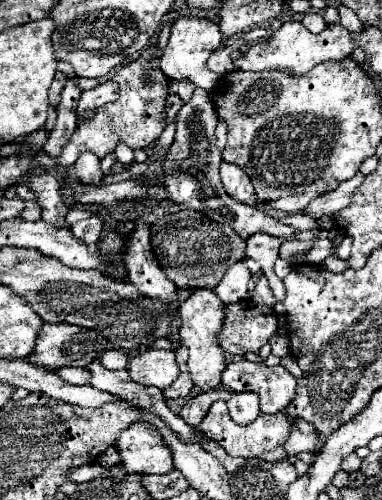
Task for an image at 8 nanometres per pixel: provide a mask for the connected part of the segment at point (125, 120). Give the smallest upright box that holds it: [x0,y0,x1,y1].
[58,46,168,171]

